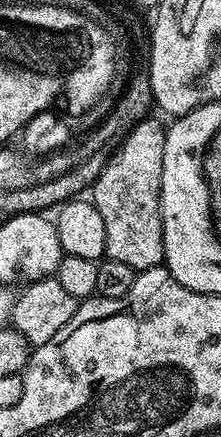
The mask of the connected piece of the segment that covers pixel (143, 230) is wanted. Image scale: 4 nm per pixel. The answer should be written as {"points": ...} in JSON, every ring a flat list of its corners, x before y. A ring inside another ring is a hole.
{"points":[[149,115,123,134,120,146,108,158,104,170,90,190,90,200,96,204,106,223,106,256,136,270,164,265,164,232,160,214,162,187,162,155,166,151,165,122]]}

